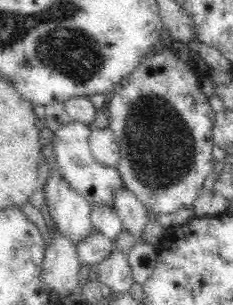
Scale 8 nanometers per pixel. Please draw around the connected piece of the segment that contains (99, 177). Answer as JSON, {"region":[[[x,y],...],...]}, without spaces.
{"region":[[[71,122],[69,125],[54,130],[53,154],[57,157],[57,173],[61,174],[61,181],[69,186],[74,193],[81,195],[91,206],[115,207],[116,195],[121,190],[127,190],[120,171],[99,163],[92,154],[89,145],[89,134],[92,126],[81,122]]]}

